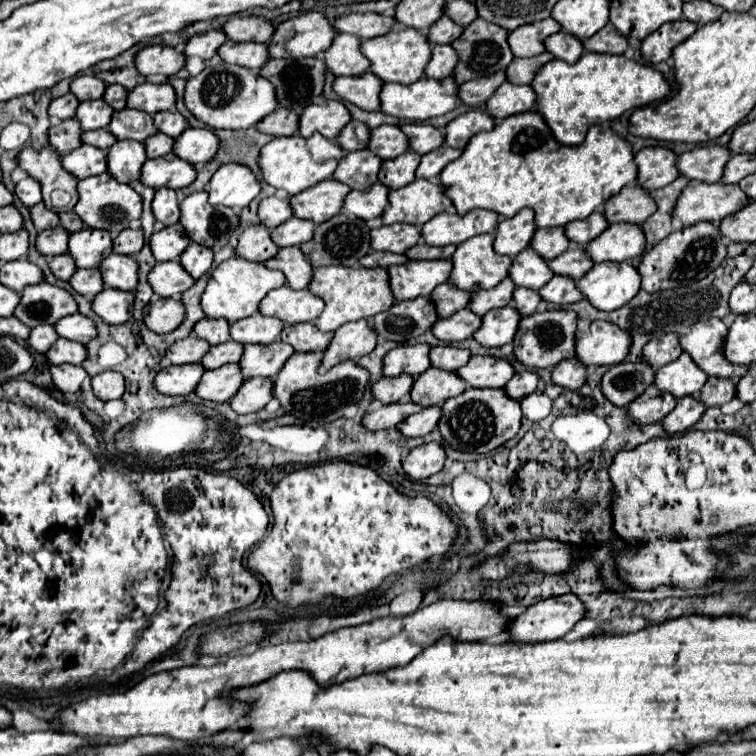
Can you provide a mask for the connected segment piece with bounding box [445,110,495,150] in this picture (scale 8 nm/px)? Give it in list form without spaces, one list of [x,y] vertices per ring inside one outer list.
[[[469,110],[447,124],[445,142],[451,148],[463,150],[471,136],[479,134],[481,130],[493,130],[493,128],[495,128],[495,120],[485,110]]]

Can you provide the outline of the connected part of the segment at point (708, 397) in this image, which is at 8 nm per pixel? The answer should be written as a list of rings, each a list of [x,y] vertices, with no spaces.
[[[709,378],[701,388],[701,402],[707,406],[721,406],[735,398],[737,382],[729,378]]]

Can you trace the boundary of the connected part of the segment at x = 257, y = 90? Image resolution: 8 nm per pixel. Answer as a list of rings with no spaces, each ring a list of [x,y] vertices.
[[[219,64],[207,66],[201,74],[187,80],[185,106],[209,128],[241,130],[255,126],[271,114],[277,108],[277,94],[273,92],[273,84],[269,84],[269,80],[265,80],[259,72],[233,64]]]

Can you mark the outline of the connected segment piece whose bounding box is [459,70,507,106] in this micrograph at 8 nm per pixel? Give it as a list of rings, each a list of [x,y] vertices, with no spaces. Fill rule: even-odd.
[[[501,70],[501,72],[495,72],[493,76],[483,76],[483,78],[461,84],[459,96],[461,96],[463,104],[467,104],[467,106],[481,106],[505,82],[507,82],[507,76],[505,76],[505,70]]]

